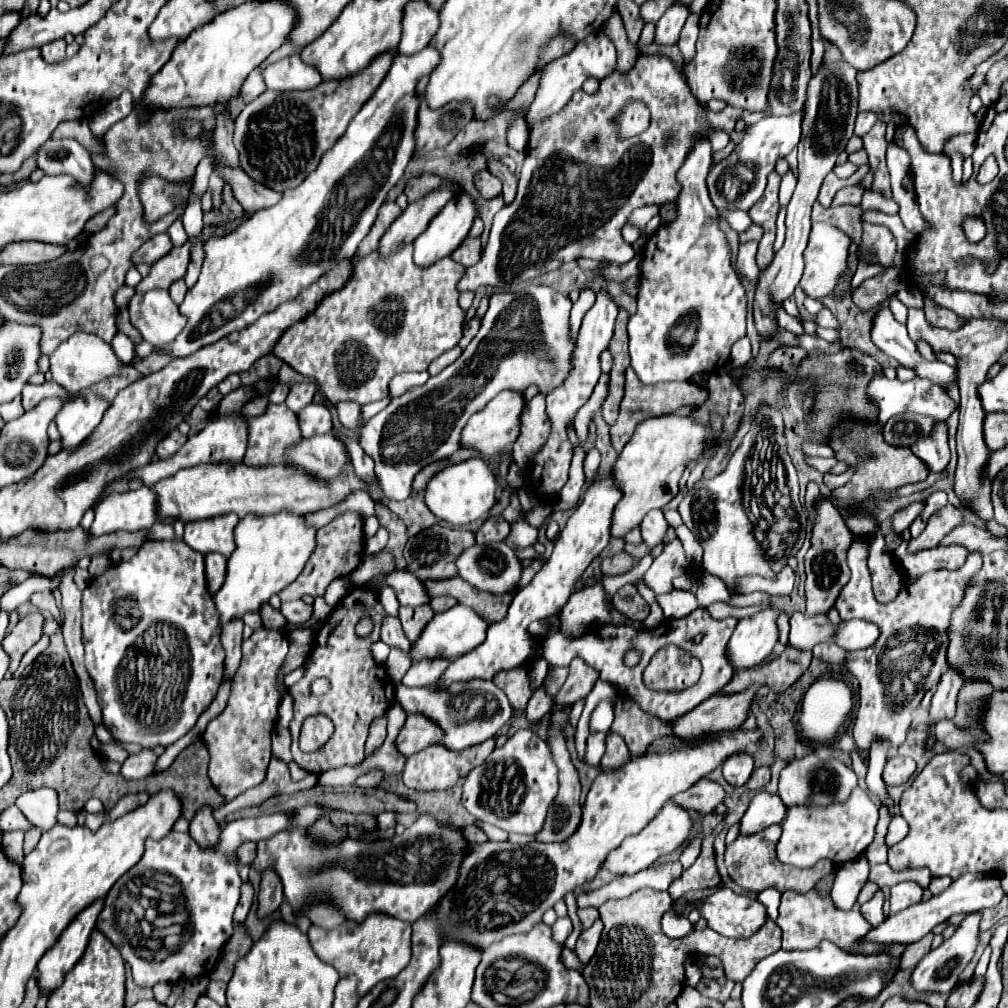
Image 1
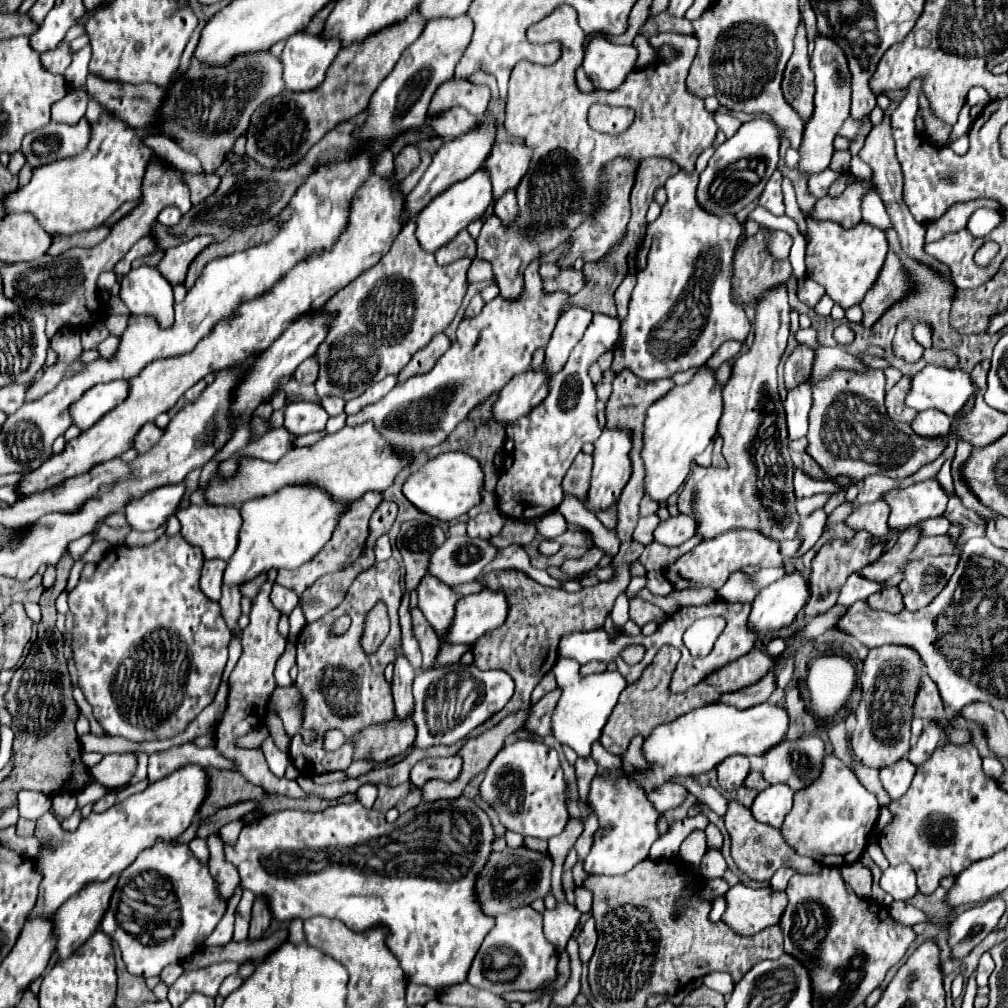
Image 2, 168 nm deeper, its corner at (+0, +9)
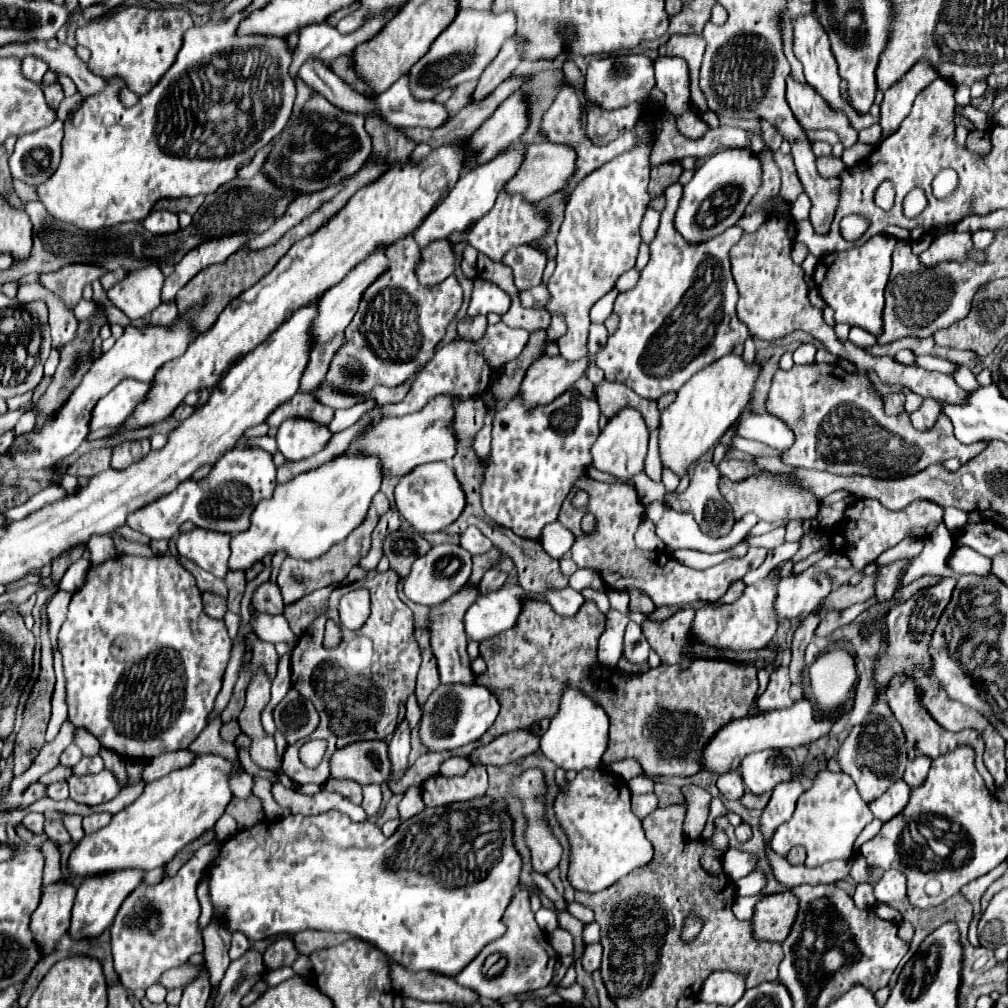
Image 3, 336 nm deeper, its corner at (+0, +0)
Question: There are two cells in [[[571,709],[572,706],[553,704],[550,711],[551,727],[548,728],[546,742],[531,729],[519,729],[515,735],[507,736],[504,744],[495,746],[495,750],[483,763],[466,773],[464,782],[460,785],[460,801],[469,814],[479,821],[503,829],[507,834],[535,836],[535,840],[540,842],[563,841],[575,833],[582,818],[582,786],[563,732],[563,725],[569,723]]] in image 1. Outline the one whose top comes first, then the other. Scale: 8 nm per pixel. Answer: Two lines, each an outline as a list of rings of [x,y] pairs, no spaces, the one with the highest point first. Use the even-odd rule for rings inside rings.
[[[553,704],[551,708],[551,727],[547,733],[546,743],[551,750],[553,762],[558,770],[558,791],[556,791],[555,800],[552,800],[552,805],[548,807],[548,813],[544,820],[540,831],[536,832],[535,840],[540,842],[558,842],[568,839],[569,836],[575,833],[577,827],[581,823],[582,818],[582,801],[580,798],[582,786],[579,773],[573,761],[571,760],[571,753],[567,748],[567,737],[563,732],[563,725],[569,723],[569,713],[571,713],[572,706],[564,706],[562,704]]]
[[[519,729],[515,735],[506,737],[504,744],[495,746],[483,763],[471,768],[460,785],[460,801],[469,814],[477,820],[503,829],[507,834],[517,833],[528,836],[536,835],[542,828],[548,807],[555,800],[558,791],[558,770],[553,762],[547,743],[531,729]]]

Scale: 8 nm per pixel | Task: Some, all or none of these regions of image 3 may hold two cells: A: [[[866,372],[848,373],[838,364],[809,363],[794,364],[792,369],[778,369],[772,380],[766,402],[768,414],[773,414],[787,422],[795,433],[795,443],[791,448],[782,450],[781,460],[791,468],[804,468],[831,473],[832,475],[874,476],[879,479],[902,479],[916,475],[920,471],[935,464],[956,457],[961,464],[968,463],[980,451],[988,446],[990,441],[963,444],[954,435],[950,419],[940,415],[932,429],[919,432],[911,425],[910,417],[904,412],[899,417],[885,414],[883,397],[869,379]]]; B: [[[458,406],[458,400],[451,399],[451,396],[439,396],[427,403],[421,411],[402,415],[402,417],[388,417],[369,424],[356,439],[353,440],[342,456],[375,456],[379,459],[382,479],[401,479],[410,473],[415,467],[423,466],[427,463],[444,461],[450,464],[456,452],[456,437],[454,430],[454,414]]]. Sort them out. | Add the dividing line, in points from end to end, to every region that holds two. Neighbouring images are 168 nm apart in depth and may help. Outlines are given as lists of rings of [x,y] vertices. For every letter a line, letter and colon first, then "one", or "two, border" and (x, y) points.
A: one
B: one

